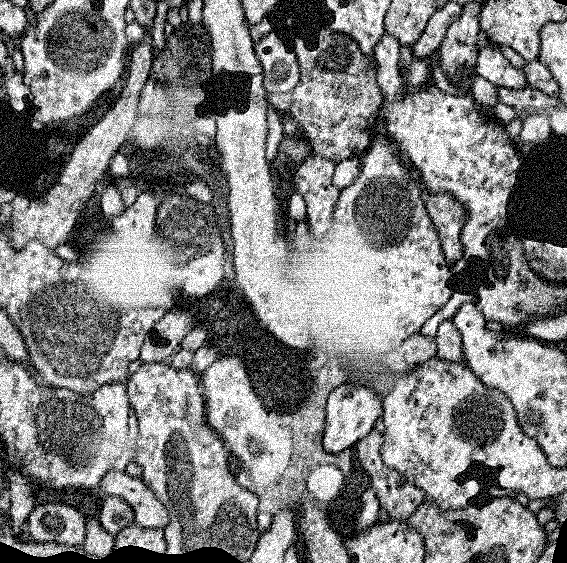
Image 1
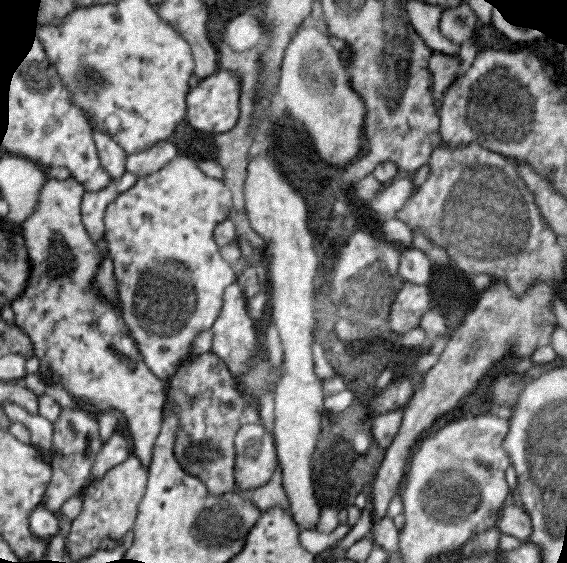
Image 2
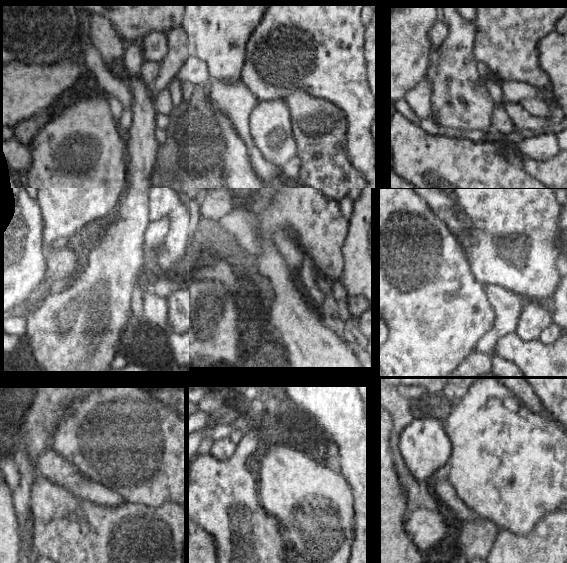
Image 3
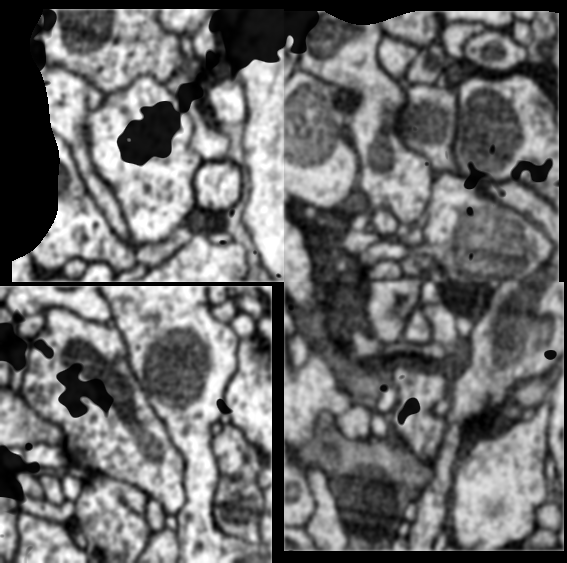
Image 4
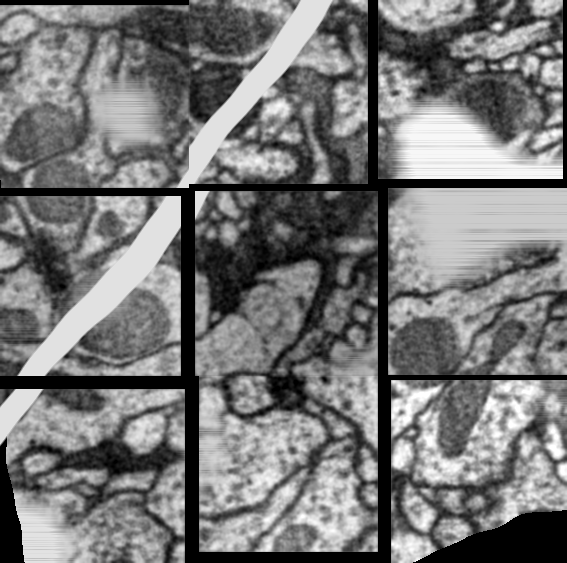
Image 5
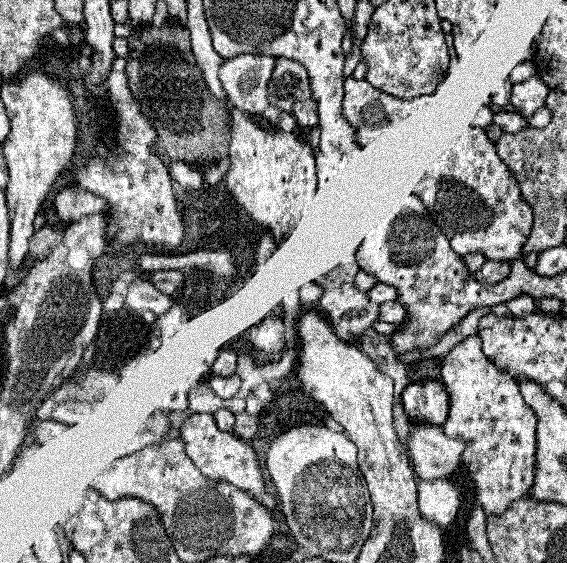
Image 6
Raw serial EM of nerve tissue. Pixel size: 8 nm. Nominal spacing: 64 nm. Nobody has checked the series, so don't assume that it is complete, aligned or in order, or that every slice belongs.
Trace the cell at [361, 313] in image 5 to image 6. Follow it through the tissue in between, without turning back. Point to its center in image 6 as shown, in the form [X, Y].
[367, 282]

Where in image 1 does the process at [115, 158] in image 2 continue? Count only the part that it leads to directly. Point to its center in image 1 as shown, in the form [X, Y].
[449, 344]

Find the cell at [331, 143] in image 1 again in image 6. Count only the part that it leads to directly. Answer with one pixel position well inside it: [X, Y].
[289, 90]

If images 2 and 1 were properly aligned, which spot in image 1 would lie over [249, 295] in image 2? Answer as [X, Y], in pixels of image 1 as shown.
[300, 221]

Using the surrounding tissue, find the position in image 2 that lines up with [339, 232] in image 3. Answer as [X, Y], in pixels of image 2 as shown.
[220, 326]

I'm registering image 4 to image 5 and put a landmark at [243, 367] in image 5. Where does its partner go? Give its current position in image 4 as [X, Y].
[250, 202]

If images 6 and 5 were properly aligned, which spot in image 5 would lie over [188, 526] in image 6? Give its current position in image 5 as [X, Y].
[54, 176]

